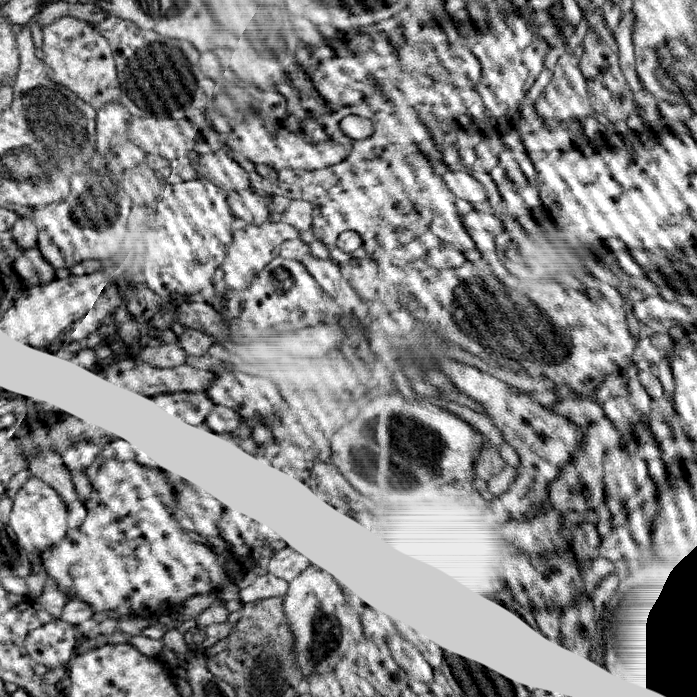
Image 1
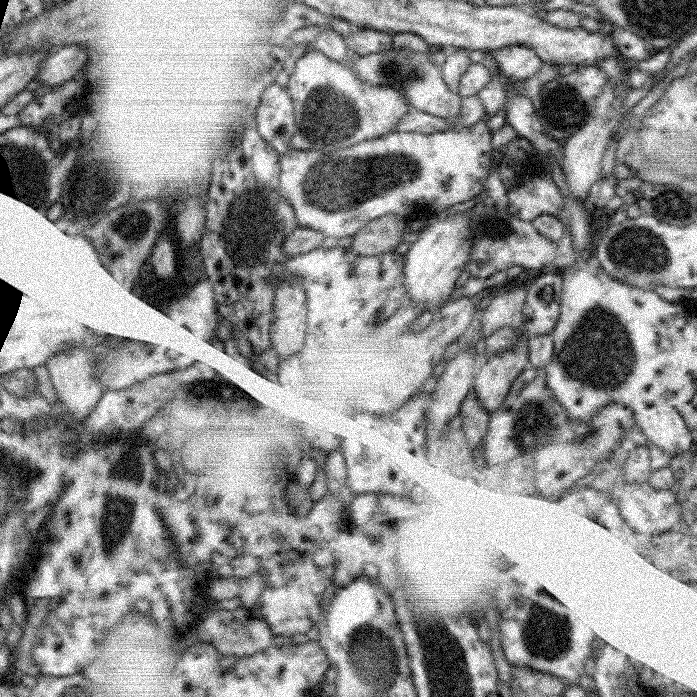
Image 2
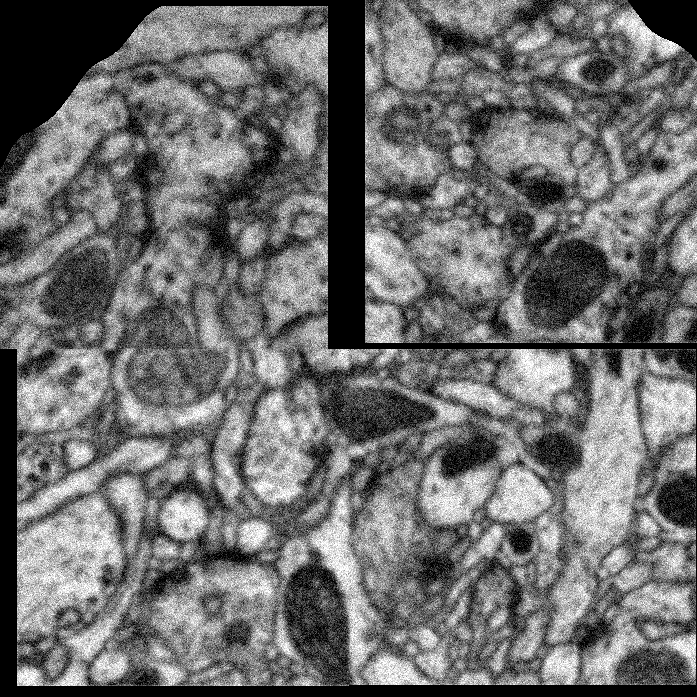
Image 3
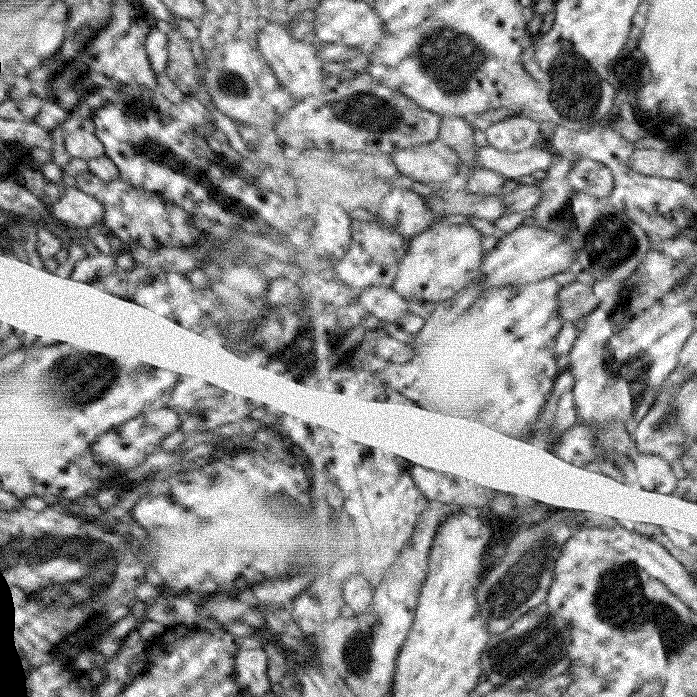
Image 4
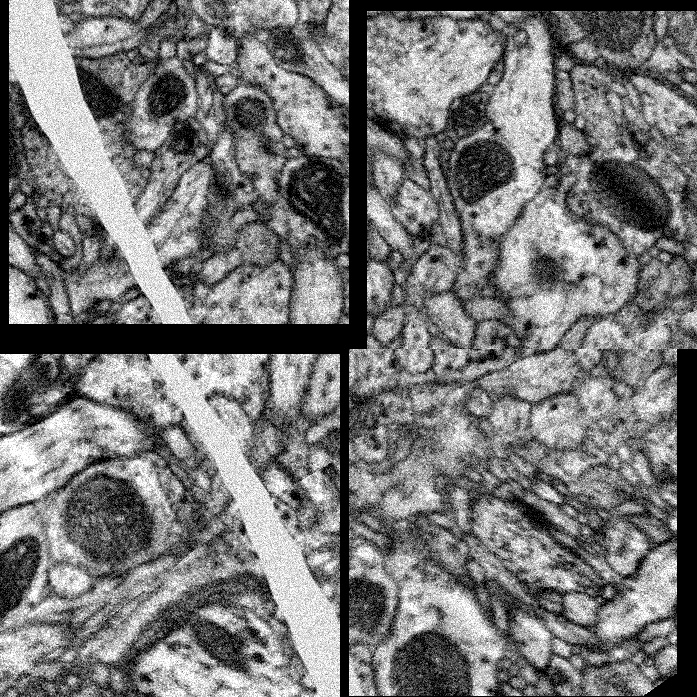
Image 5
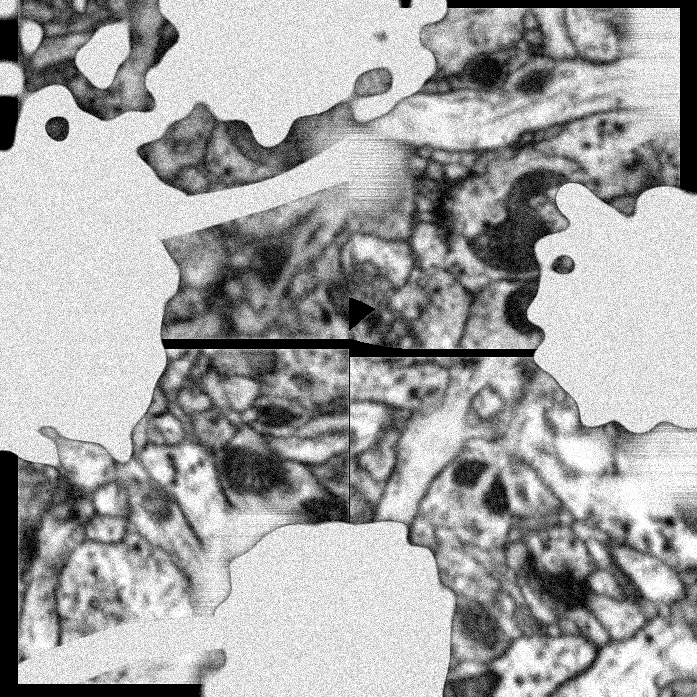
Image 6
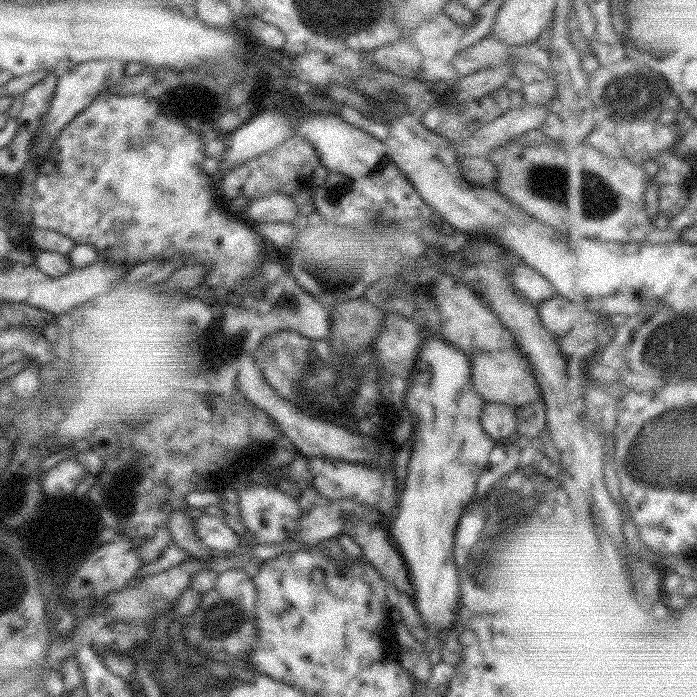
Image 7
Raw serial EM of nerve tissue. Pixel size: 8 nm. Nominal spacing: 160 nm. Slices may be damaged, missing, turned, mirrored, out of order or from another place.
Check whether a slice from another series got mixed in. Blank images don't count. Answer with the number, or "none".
3

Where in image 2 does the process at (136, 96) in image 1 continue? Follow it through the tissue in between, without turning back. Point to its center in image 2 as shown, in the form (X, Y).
(241, 245)

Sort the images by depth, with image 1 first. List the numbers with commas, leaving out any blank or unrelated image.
1, 2, 4, 5, 6, 7

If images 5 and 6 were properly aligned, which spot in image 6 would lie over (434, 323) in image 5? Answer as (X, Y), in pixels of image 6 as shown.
(373, 398)

